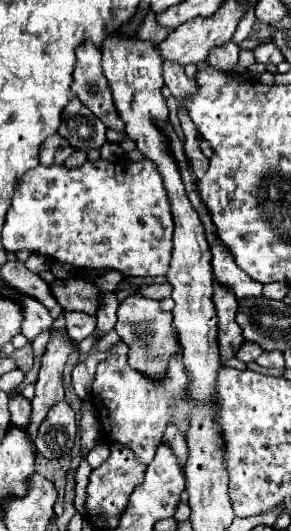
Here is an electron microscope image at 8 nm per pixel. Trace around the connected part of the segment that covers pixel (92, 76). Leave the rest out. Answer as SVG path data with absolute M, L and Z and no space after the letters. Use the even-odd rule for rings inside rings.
M90 41L76 49L76 69L72 91L76 97L110 129L124 131L124 121L118 117L112 93L108 89L108 81L104 81L104 73L100 69L100 49Z

